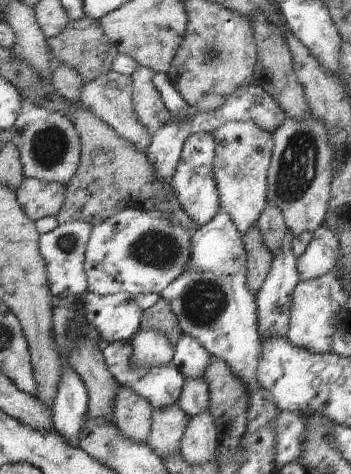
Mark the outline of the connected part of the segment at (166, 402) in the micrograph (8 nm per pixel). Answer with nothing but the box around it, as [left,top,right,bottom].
[101,339,186,408]

